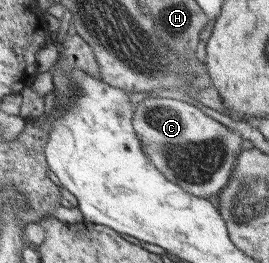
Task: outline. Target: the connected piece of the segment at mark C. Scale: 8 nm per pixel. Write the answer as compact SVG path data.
M150 96L135 105L136 132L140 133L140 141L144 141L144 149L148 149L148 157L156 161L156 169L168 180L175 182L180 188L208 199L210 195L220 192L233 177L236 161L242 151L242 137L224 125L204 115L200 109L188 102Z

